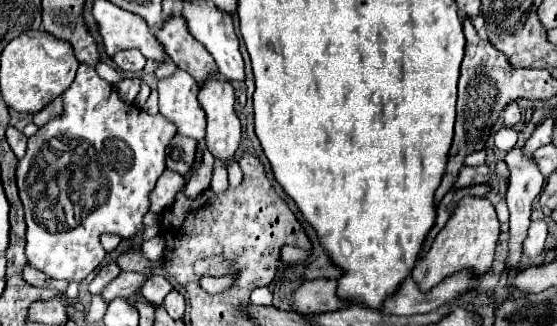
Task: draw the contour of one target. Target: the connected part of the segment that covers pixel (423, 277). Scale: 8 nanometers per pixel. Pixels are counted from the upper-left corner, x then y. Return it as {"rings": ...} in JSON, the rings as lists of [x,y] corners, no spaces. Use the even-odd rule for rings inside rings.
{"rings":[[[486,197],[460,199],[450,219],[432,241],[432,247],[428,249],[428,253],[416,263],[412,271],[412,279],[416,279],[422,291],[428,291],[430,287],[438,285],[444,277],[462,269],[472,269],[478,277],[484,275],[494,261],[498,233],[500,233],[500,223],[496,219],[494,205]]]}

